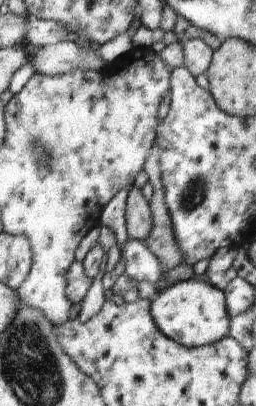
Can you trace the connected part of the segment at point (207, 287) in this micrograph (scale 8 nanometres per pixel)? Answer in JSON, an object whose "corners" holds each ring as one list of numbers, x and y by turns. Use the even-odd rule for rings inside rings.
{"corners":[[192,278,160,291,158,297,151,302,150,313,158,329,166,337,186,347,205,346,229,335,231,317,225,301,223,290,210,282]]}

